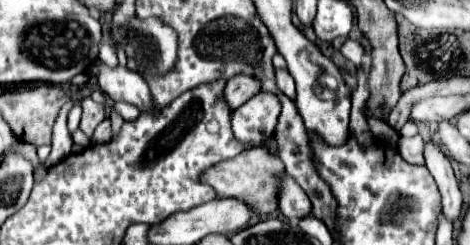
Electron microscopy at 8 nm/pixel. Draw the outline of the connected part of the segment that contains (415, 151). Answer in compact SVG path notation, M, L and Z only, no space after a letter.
M421 135L401 137L399 139L399 153L411 165L425 165L425 161L423 161L423 139L421 139Z

